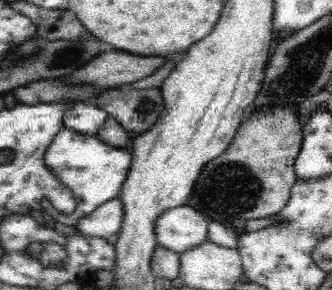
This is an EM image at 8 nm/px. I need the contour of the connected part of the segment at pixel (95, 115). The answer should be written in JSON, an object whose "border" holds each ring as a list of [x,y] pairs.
{"border":[[[77,103],[65,113],[63,129],[71,129],[75,133],[95,137],[107,119],[109,115],[103,109],[95,107],[93,103]]]}

